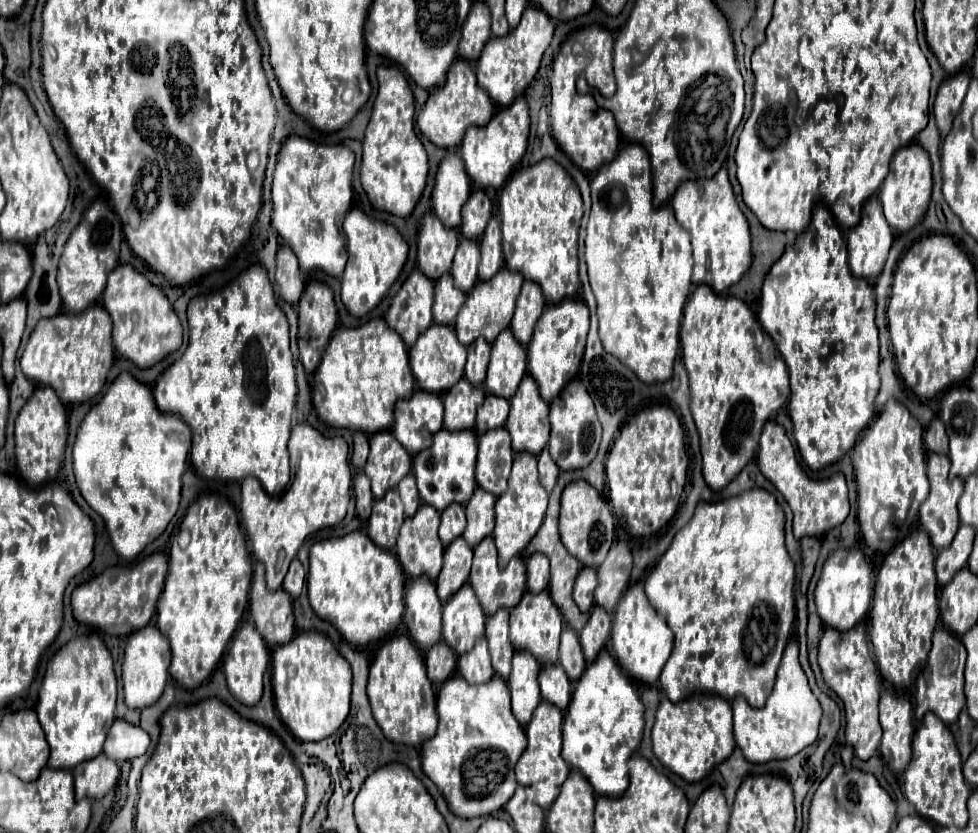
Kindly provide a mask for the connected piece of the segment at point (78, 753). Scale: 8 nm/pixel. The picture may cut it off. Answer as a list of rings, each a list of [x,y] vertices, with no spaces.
[[[99,633],[73,637],[47,663],[37,715],[51,745],[49,769],[73,769],[101,753],[107,729],[115,721],[117,679],[111,653]]]

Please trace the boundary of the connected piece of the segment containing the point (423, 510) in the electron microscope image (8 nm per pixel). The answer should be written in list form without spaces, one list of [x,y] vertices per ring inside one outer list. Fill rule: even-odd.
[[[423,503],[419,507],[419,513],[415,513],[415,517],[407,517],[399,529],[399,537],[397,537],[397,545],[395,545],[395,553],[399,563],[403,565],[403,571],[409,577],[419,577],[419,575],[427,575],[437,579],[439,571],[441,571],[441,563],[443,563],[443,543],[437,535],[439,529],[439,511],[431,509],[431,505]]]

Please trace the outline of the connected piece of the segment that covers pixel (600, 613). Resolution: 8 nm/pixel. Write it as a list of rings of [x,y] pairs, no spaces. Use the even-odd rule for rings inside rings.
[[[593,605],[589,621],[583,627],[583,631],[579,633],[587,663],[591,663],[597,657],[597,653],[605,647],[605,643],[609,639],[609,631],[611,631],[611,615],[603,607]]]

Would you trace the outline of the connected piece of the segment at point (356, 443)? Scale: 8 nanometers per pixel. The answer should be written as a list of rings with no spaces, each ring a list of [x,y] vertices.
[[[359,431],[353,435],[353,455],[351,455],[353,465],[357,469],[363,469],[367,455],[369,455],[369,437],[363,431]]]

